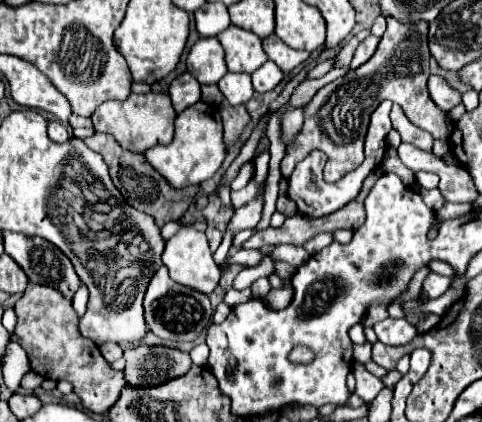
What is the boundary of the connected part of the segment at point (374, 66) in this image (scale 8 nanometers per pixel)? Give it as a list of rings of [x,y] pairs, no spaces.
[[[386,18],[388,28],[380,40],[372,62],[356,70],[348,70],[342,78],[320,88],[308,104],[308,118],[304,130],[298,134],[294,148],[290,148],[280,164],[282,174],[288,178],[294,166],[304,160],[312,150],[322,150],[328,156],[324,178],[336,182],[340,176],[356,170],[364,160],[364,136],[358,134],[358,126],[364,130],[368,126],[370,114],[382,100],[392,100],[402,106],[408,118],[428,130],[434,138],[446,140],[452,132],[452,120],[448,112],[440,110],[428,94],[426,82],[430,76],[430,50],[428,50],[428,22],[418,20],[414,24],[400,22],[396,18]]]

